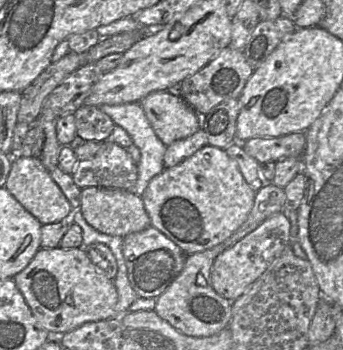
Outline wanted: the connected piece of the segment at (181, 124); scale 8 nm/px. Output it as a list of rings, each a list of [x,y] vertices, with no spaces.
[[[154,91],[139,103],[154,132],[166,146],[200,129],[196,111],[181,96]]]

